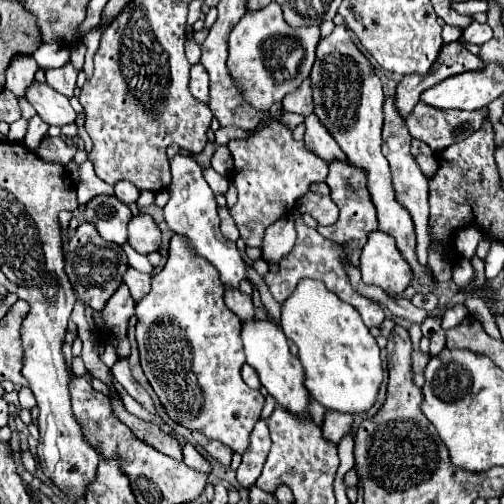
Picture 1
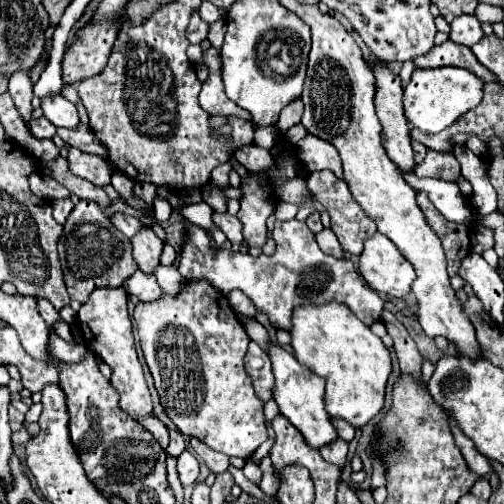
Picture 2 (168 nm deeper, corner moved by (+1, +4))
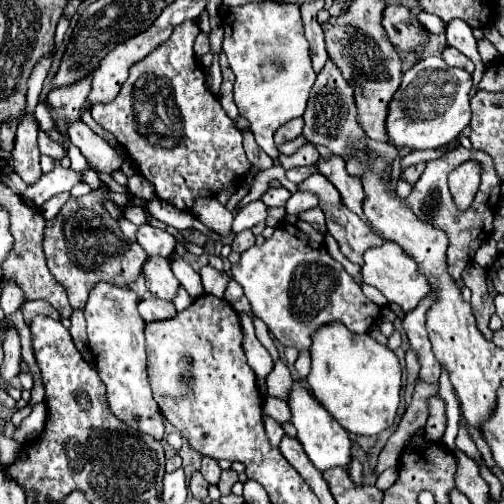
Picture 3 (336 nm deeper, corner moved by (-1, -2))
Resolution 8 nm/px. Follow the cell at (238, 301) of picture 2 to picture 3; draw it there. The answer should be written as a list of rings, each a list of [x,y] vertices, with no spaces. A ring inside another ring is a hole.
[[[249,314],[249,318],[253,320],[253,326],[255,326],[255,334],[257,334],[257,340],[267,348],[267,352],[277,360],[279,358],[279,354],[277,354],[277,348],[275,348],[275,344],[273,344],[273,340],[269,338],[269,330],[267,330],[267,326],[263,324],[263,320],[259,320],[257,316],[253,316],[253,314]]]

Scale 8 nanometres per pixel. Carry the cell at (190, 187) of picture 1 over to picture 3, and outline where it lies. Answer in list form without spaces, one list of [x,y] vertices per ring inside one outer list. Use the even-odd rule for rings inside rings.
[[[295,224],[277,226],[263,246],[243,252],[241,264],[231,266],[231,278],[243,286],[253,314],[267,324],[271,334],[283,346],[297,350],[311,346],[311,334],[321,324],[339,320],[351,332],[365,334],[381,318],[381,308],[361,292],[361,286],[329,256],[327,248],[321,242],[311,242]]]

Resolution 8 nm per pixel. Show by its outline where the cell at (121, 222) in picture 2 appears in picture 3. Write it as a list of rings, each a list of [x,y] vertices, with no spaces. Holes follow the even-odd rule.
[[[143,224],[137,230],[137,242],[149,256],[163,256],[163,258],[173,256],[175,238],[165,230],[157,230],[149,224]]]

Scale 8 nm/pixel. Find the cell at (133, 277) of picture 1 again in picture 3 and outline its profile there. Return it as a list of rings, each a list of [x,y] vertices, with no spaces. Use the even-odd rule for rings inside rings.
[[[151,296],[147,300],[139,302],[139,314],[143,316],[145,322],[153,322],[153,320],[167,320],[171,316],[175,316],[175,308],[171,300],[161,300],[157,296]]]

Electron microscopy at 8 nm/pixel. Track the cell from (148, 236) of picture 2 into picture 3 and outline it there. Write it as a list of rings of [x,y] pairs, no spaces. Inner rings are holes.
[[[149,256],[147,262],[143,264],[143,274],[147,280],[147,290],[151,294],[155,294],[157,298],[163,298],[163,300],[173,300],[179,282],[173,276],[167,258]]]

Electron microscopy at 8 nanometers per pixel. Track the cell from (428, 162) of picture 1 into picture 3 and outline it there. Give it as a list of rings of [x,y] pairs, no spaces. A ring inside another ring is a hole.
[[[459,146],[457,150],[453,152],[447,152],[445,156],[437,158],[437,160],[431,160],[427,162],[427,168],[423,172],[423,176],[415,182],[411,194],[407,196],[407,204],[413,208],[413,212],[421,218],[421,220],[427,220],[429,224],[435,224],[439,228],[443,228],[443,232],[447,232],[449,236],[449,250],[447,250],[447,264],[449,264],[449,274],[455,278],[455,280],[461,280],[461,272],[465,270],[465,266],[473,260],[477,248],[485,242],[487,236],[491,236],[493,232],[493,216],[497,212],[497,206],[501,202],[501,192],[499,192],[499,178],[495,174],[495,168],[493,168],[493,162],[487,154],[479,152],[479,150],[465,150],[463,146]],[[469,158],[475,158],[483,164],[483,178],[481,178],[481,186],[477,190],[477,196],[473,200],[473,204],[467,208],[467,210],[459,210],[453,202],[453,196],[449,192],[449,186],[447,186],[447,176],[459,166],[463,164],[465,160]]]

